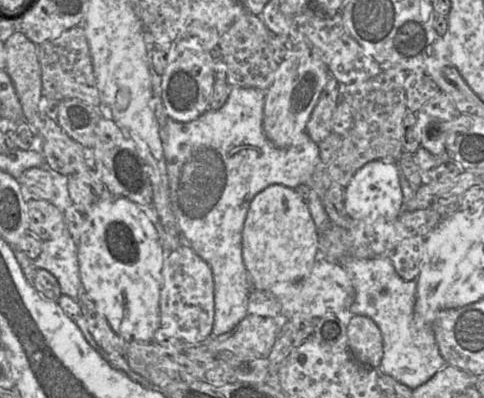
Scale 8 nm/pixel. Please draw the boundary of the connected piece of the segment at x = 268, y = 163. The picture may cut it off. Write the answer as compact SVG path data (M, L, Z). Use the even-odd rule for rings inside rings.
M232 87L226 103L218 110L208 110L199 118L181 123L170 118L161 128L170 200L182 236L193 251L206 261L214 278L215 316L213 336L232 331L248 314L249 295L253 289L242 255L243 228L253 198L268 186L280 184L295 189L306 184L321 167L320 150L307 133L286 148L275 146L263 129L266 91L250 87Z

